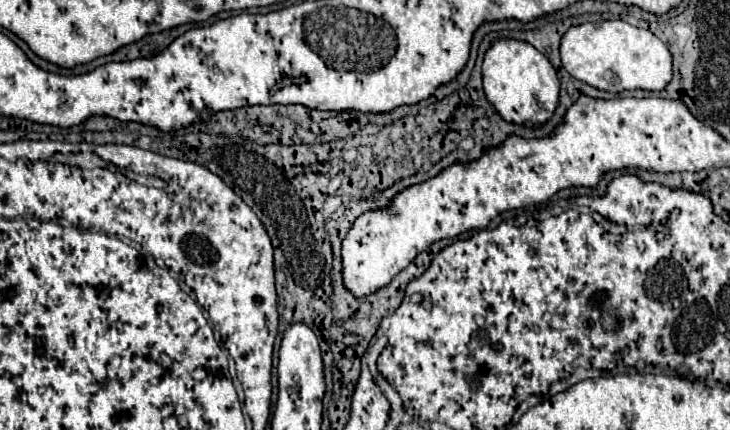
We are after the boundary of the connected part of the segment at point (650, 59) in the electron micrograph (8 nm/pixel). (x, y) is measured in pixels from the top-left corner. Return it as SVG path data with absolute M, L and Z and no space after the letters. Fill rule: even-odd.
M603 20L603 22L585 22L579 26L571 26L561 38L561 64L563 68L577 80L595 86L607 92L623 92L623 90L651 90L659 92L671 82L671 52L665 42L661 42L653 32L631 26L623 20Z

